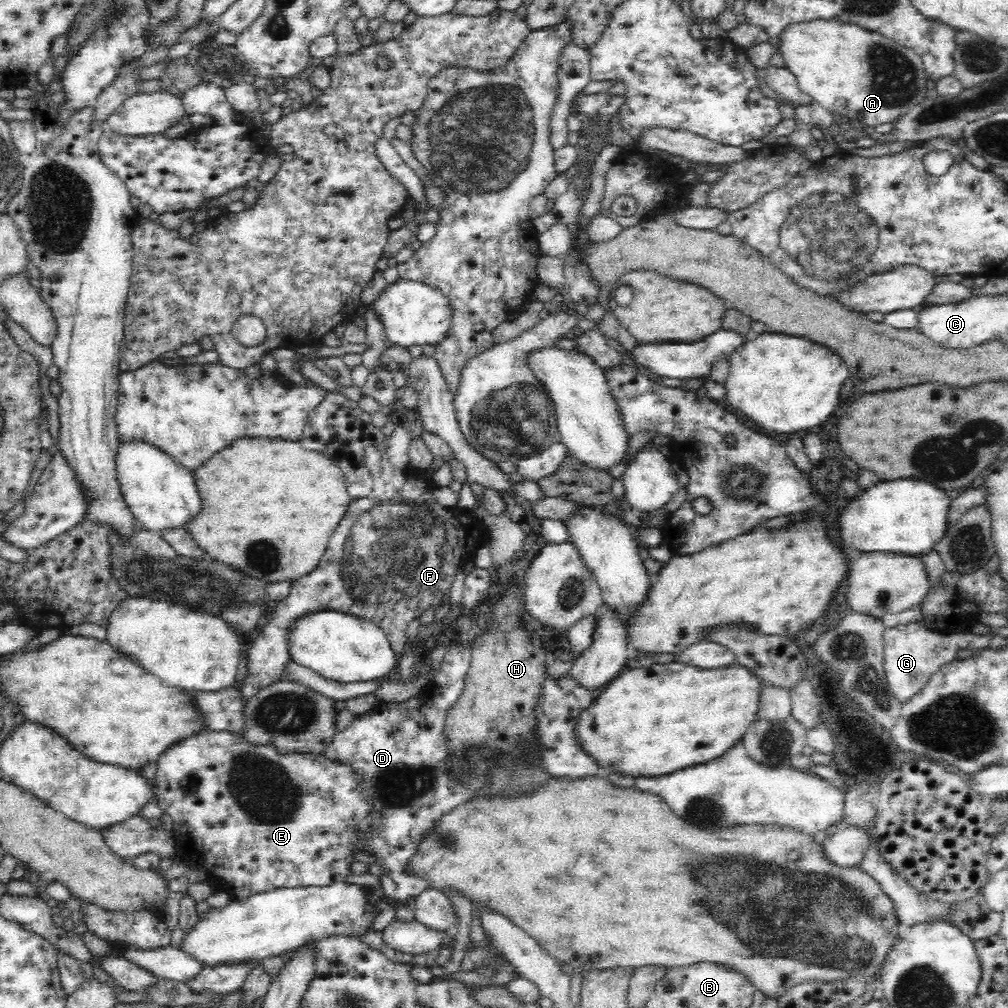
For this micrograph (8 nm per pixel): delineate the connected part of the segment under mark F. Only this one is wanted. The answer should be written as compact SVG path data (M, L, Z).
M386 440L367 448L367 466L373 478L373 489L367 497L356 499L357 507L363 510L350 510L350 514L354 512L358 520L352 522L347 541L344 542L344 536L340 536L338 530L332 534L328 544L328 554L320 559L314 572L290 582L288 596L276 604L270 620L266 622L263 630L258 632L251 648L247 650L248 674L244 684L239 687L247 700L276 682L287 681L288 662L293 661L291 650L288 649L291 630L300 618L310 616L314 612L332 610L366 618L384 630L392 649L401 656L407 646L406 626L412 620L420 618L424 612L438 610L442 606L442 600L450 590L450 584L454 582L458 568L464 567L472 560L474 552L485 541L486 526L473 511L464 512L456 506L442 506L435 496L439 487L432 478L425 477L426 470L411 465L408 468L395 466L390 461Z

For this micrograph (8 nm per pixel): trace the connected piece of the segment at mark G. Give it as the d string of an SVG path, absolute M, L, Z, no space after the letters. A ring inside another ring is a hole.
M909 622L899 624L896 627L886 629L884 632L884 664L885 674L892 695L904 704L916 697L924 686L928 685L930 678L940 671L948 662L956 659L956 654L960 650L986 649L990 645L993 631L991 634L978 635L970 632L964 633L939 633L928 630L919 622Z

